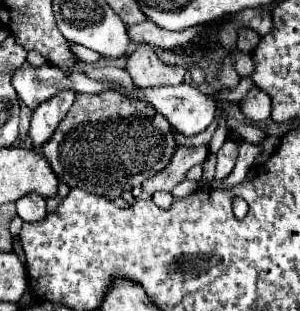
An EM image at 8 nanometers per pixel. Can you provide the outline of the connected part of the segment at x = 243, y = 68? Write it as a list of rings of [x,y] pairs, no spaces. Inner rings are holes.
[[[238,52],[238,58],[236,58],[236,70],[240,76],[248,76],[256,70],[256,62],[252,60],[252,56],[244,54],[244,52]]]

